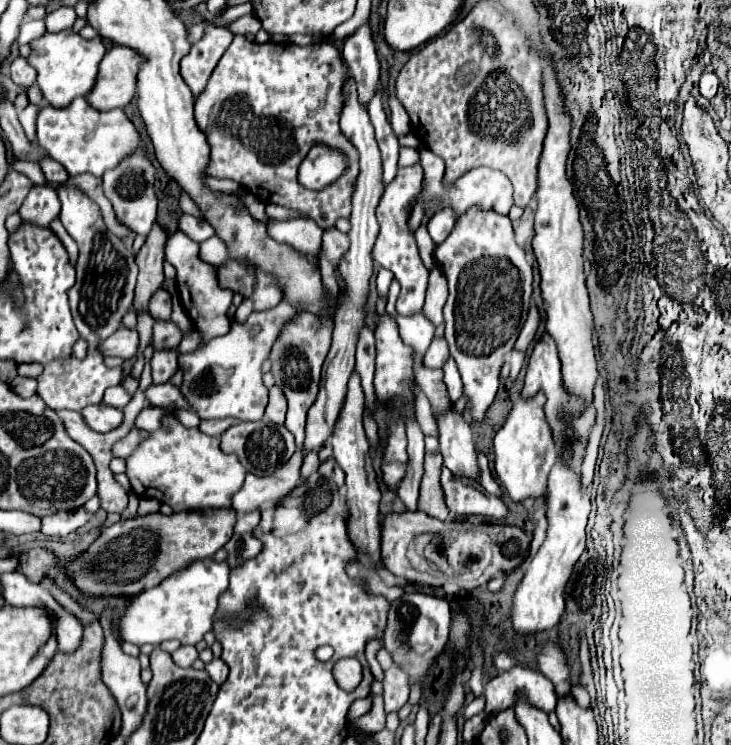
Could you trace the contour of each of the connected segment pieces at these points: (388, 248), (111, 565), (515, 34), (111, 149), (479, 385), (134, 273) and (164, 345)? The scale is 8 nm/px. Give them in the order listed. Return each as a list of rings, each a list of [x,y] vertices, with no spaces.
[[[420,165],[398,169],[398,175],[394,177],[394,181],[390,185],[386,185],[386,191],[376,209],[380,233],[378,233],[372,255],[374,255],[374,261],[378,261],[382,267],[386,267],[394,273],[394,277],[398,279],[398,283],[402,287],[398,301],[396,301],[396,311],[400,315],[414,315],[414,313],[422,311],[424,291],[428,285],[428,269],[424,267],[424,263],[420,259],[414,231],[410,231],[410,227],[408,227],[408,221],[410,221],[408,205],[416,199],[420,189],[422,189],[422,167]]]
[[[234,509],[180,511],[172,515],[150,513],[104,527],[90,549],[68,567],[78,589],[86,595],[138,595],[160,585],[172,573],[194,561],[210,559],[234,533]]]
[[[480,1],[460,23],[422,45],[408,59],[396,81],[396,97],[410,115],[412,133],[432,153],[444,159],[446,185],[456,183],[470,169],[484,165],[506,173],[514,185],[514,203],[526,207],[536,191],[538,163],[548,131],[540,61],[540,55],[528,45],[528,37],[502,9],[488,1]]]
[[[76,97],[76,101],[72,101],[72,105],[64,109],[50,105],[40,109],[36,121],[36,139],[38,145],[46,149],[54,161],[62,163],[72,177],[82,173],[102,177],[106,171],[116,169],[128,155],[146,153],[142,135],[126,117],[124,109],[98,111],[88,103],[86,97]]]
[[[478,205],[470,207],[468,213],[458,217],[454,231],[446,237],[444,243],[436,247],[434,255],[438,267],[448,279],[450,291],[444,307],[446,343],[462,375],[464,393],[470,397],[472,419],[482,421],[484,411],[496,397],[504,357],[514,349],[514,343],[528,317],[528,307],[532,299],[532,265],[528,263],[524,249],[514,241],[514,229],[508,215],[500,215],[492,209],[480,209]]]
[[[60,187],[58,197],[62,203],[60,221],[80,247],[80,257],[76,263],[76,283],[68,293],[70,309],[80,337],[86,339],[90,347],[96,347],[120,327],[122,317],[132,307],[138,277],[136,253],[128,249],[120,237],[106,229],[98,205],[82,195],[78,189]]]
[[[168,319],[168,321],[154,321],[154,349],[176,349],[182,341],[180,327]]]

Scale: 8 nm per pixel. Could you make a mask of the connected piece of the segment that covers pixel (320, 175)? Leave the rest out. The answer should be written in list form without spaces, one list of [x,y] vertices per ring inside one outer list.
[[[316,143],[300,165],[298,181],[306,189],[322,191],[348,171],[348,157],[326,143]]]

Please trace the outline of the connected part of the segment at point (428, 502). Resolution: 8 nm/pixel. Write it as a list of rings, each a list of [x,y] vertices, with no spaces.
[[[440,451],[426,453],[418,511],[424,511],[440,521],[446,521],[448,509],[444,505],[444,495],[440,487],[440,467],[442,467],[442,453]]]

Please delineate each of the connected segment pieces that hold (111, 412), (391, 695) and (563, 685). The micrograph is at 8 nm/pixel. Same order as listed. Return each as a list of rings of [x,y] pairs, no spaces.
[[[104,403],[90,405],[88,409],[82,409],[82,413],[84,413],[84,419],[88,421],[88,425],[100,433],[108,433],[124,421],[124,413],[120,409],[108,407]]]
[[[392,665],[384,673],[384,707],[386,707],[386,713],[398,711],[406,703],[408,693],[410,693],[408,673],[402,667]]]
[[[544,645],[542,653],[538,655],[540,671],[554,683],[558,695],[570,695],[570,681],[568,681],[568,667],[566,657],[558,647]]]

